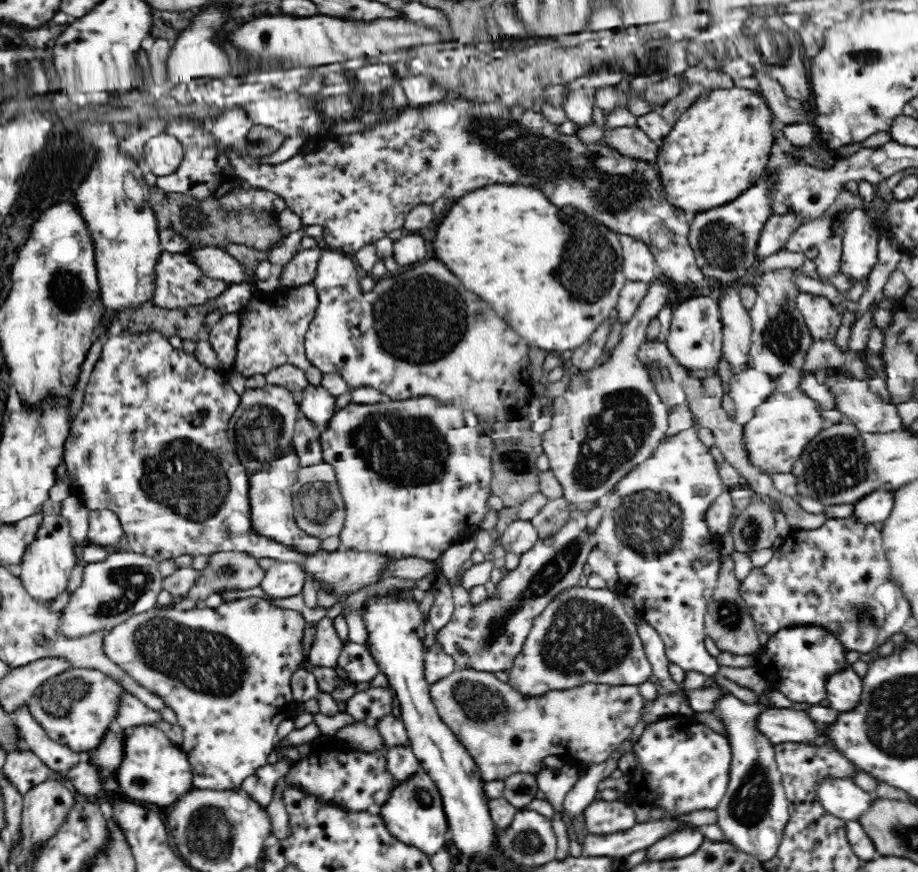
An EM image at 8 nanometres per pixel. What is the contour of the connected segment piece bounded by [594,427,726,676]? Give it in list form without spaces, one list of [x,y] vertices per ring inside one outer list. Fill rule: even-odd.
[[[690,427],[681,430],[677,434],[666,435],[661,443],[651,452],[651,455],[644,460],[643,463],[636,465],[621,481],[616,483],[613,491],[608,494],[603,501],[604,513],[600,525],[597,526],[594,536],[596,537],[596,546],[606,553],[610,560],[614,561],[616,565],[619,582],[624,584],[624,596],[632,598],[635,602],[638,614],[640,614],[648,624],[651,624],[660,633],[665,644],[665,653],[671,663],[677,664],[685,671],[698,671],[708,676],[713,676],[718,673],[719,665],[714,657],[704,648],[704,627],[703,620],[707,609],[708,601],[711,599],[714,587],[717,581],[717,572],[719,571],[719,564],[721,563],[721,554],[719,549],[714,546],[712,542],[713,533],[707,525],[706,515],[712,503],[726,491],[722,484],[722,480],[718,475],[718,468],[714,456],[710,453],[710,447],[706,446],[698,437],[698,429]]]

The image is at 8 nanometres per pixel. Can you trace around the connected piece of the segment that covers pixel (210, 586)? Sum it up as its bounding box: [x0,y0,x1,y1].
[187,551,265,607]

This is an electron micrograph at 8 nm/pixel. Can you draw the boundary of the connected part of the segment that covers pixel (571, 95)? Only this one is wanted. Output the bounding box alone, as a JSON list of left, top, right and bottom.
[561,64,626,128]

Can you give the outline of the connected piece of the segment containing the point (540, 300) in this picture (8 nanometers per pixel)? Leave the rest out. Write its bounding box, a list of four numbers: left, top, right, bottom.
[434,184,627,354]

